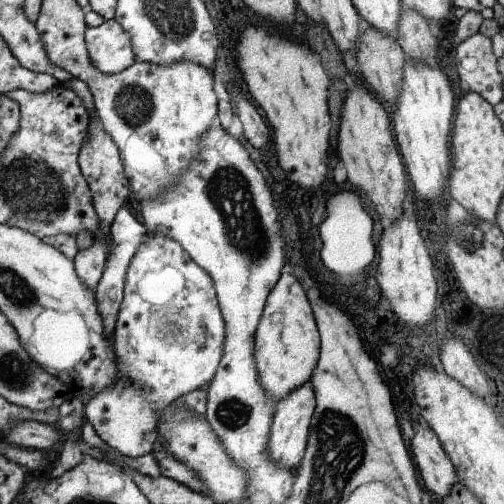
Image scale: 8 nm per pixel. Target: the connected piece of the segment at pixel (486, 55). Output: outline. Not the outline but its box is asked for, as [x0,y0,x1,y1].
[455,32,503,105]

